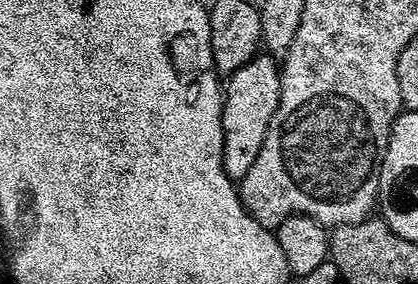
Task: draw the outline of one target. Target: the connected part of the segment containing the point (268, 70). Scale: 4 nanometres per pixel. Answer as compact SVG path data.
M256 55L249 63L237 67L229 74L223 90L223 166L225 175L238 183L253 167L257 155L265 143L265 131L277 111L281 99L281 69L276 58L270 55Z

